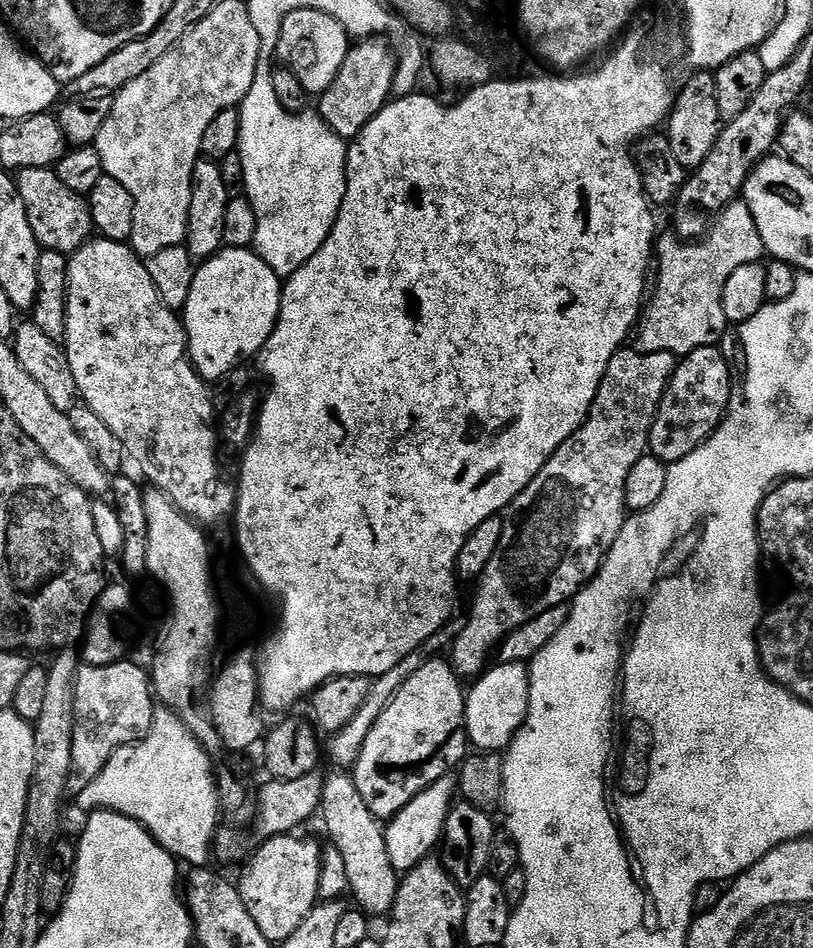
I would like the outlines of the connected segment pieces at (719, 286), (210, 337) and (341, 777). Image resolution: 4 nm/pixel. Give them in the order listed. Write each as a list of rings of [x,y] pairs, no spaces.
[[[737,198],[721,210],[713,225],[705,236],[698,240],[687,241],[675,234],[661,235],[654,244],[654,280],[656,289],[651,289],[650,299],[642,312],[642,319],[635,333],[635,351],[646,354],[670,354],[677,358],[689,356],[694,350],[702,350],[719,345],[725,339],[730,325],[726,318],[726,310],[722,310],[722,290],[726,290],[726,282],[738,266],[759,264],[765,259],[762,234],[758,234],[758,222],[754,222],[754,214],[746,206],[742,198]]]
[[[252,248],[220,249],[215,256],[203,261],[194,274],[194,282],[190,286],[190,298],[186,298],[186,306],[182,310],[184,332],[188,336],[188,359],[196,367],[196,372],[206,382],[218,382],[235,368],[241,367],[252,355],[263,353],[264,343],[276,325],[280,313],[280,294],[282,280],[262,262]]]
[[[336,770],[324,781],[320,812],[324,816],[324,828],[328,831],[331,847],[342,850],[342,858],[346,861],[346,878],[351,899],[356,899],[359,911],[369,917],[387,917],[396,901],[396,892],[400,888],[400,880],[394,866],[391,865],[387,853],[385,825],[376,819],[376,815],[362,802],[362,794],[358,794],[355,779],[347,771]]]

